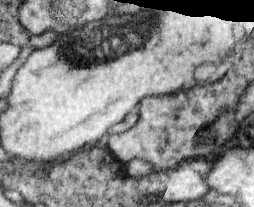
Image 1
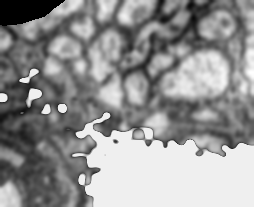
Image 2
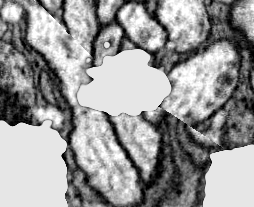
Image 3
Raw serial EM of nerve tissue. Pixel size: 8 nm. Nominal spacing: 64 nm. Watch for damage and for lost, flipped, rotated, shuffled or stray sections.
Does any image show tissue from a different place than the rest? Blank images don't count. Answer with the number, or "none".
1

